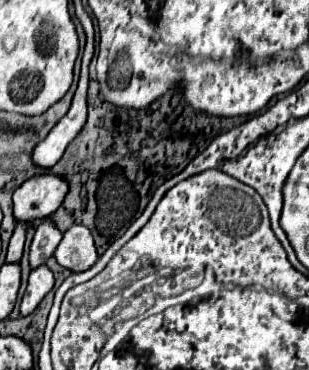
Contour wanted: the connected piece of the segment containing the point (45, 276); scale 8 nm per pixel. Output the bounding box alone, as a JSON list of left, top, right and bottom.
[21,264,53,316]

